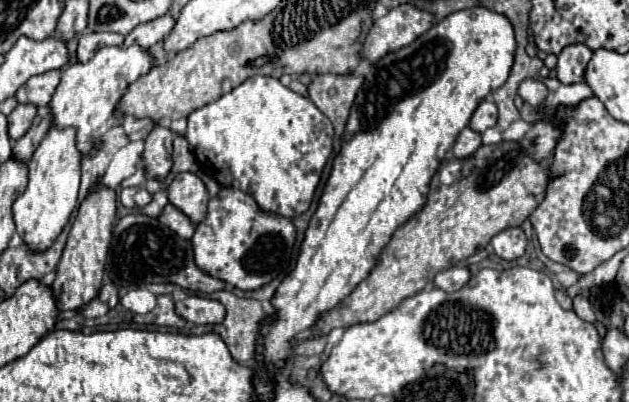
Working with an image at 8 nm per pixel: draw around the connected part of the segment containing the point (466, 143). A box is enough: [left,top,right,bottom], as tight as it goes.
[453,128,481,160]

